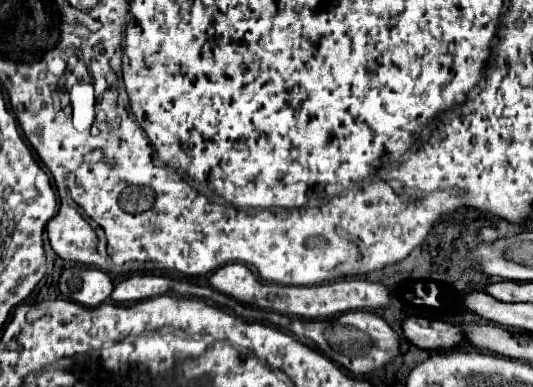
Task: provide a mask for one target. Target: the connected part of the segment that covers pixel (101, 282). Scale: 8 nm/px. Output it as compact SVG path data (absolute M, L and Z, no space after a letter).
M69 267L61 273L59 289L75 303L95 307L101 305L113 291L113 283L101 269Z

